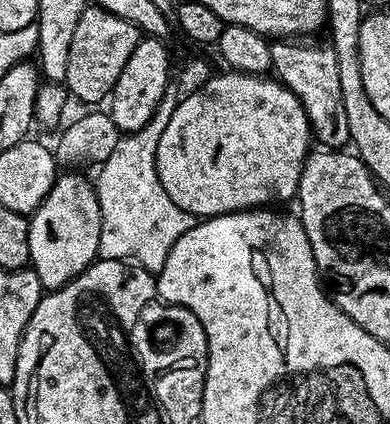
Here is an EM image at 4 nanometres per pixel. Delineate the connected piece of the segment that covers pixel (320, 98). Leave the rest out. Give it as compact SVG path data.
M277 38L269 45L272 71L275 73L276 79L280 80L286 88L290 88L295 94L295 98L299 98L299 102L309 119L312 139L316 143L318 140L321 143L318 145L329 150L344 149L350 143L350 139L347 130L347 114L343 107L343 89L339 86L339 65L335 62L335 50L332 43L327 42L327 50L321 54L303 54L303 52L287 48L287 46L293 46L293 38Z

